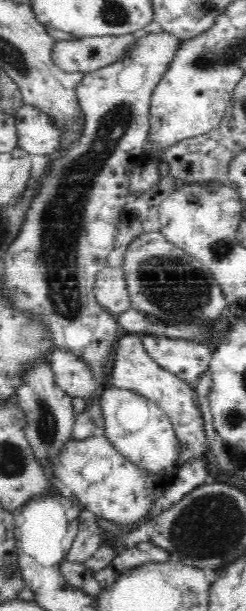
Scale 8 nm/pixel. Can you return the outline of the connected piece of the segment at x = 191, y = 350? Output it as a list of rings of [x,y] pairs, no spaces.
[[[142,336],[145,350],[161,367],[195,383],[209,370],[212,351],[198,341],[174,339],[167,336]]]

